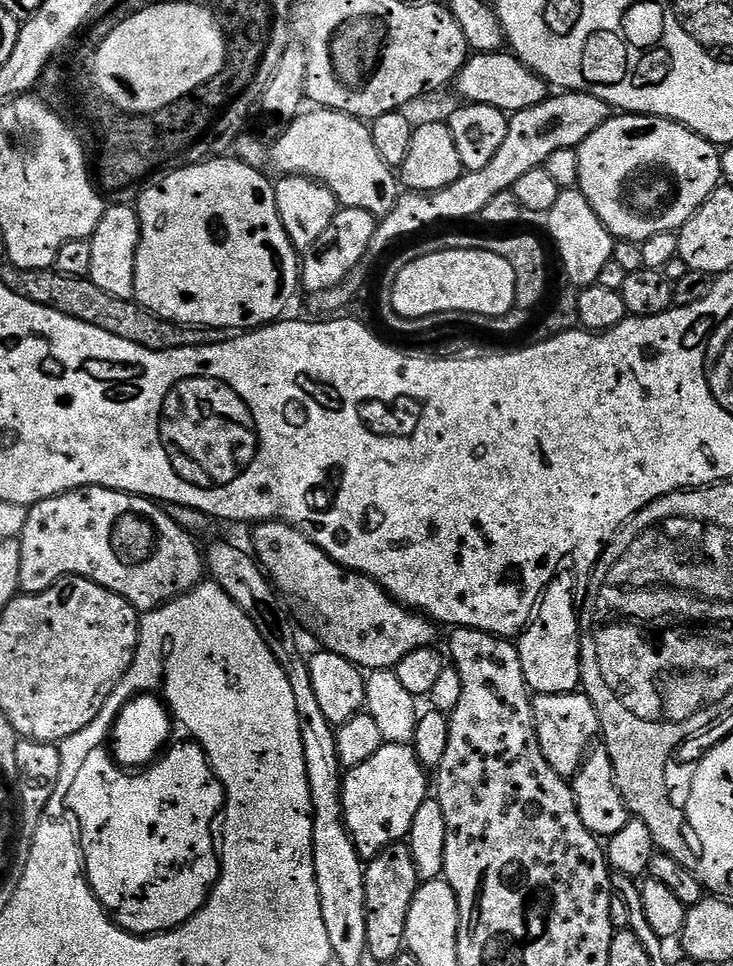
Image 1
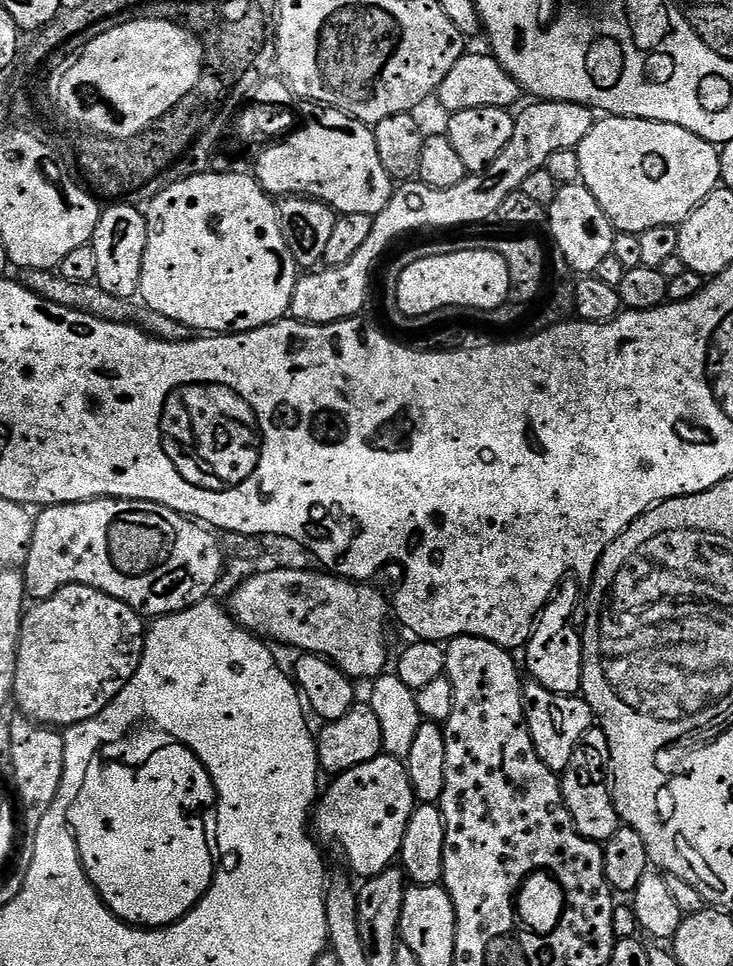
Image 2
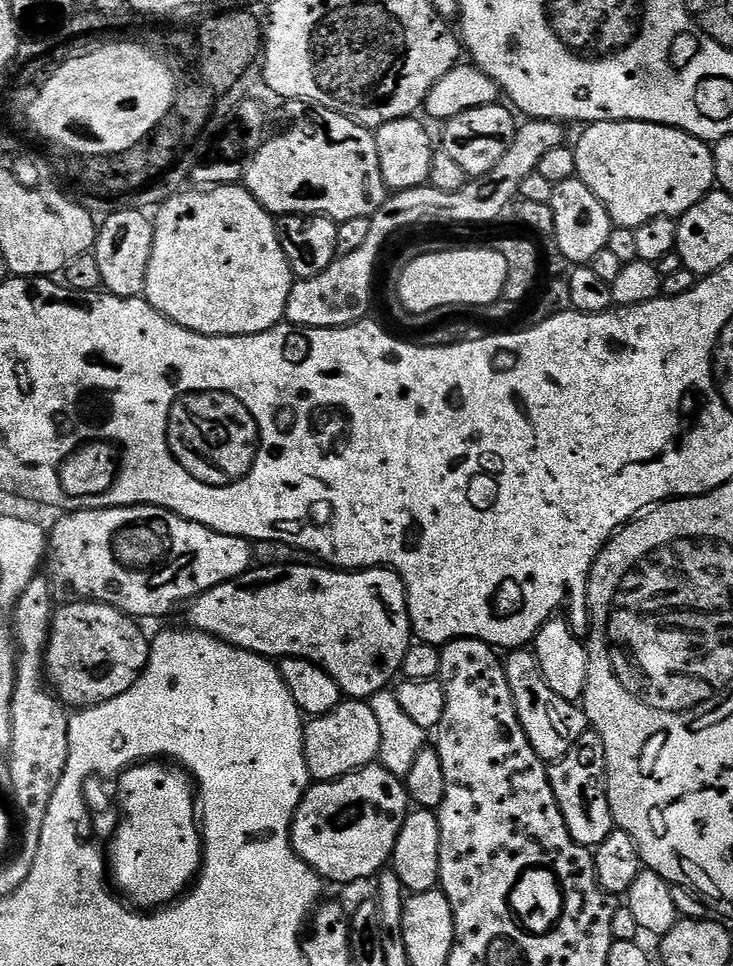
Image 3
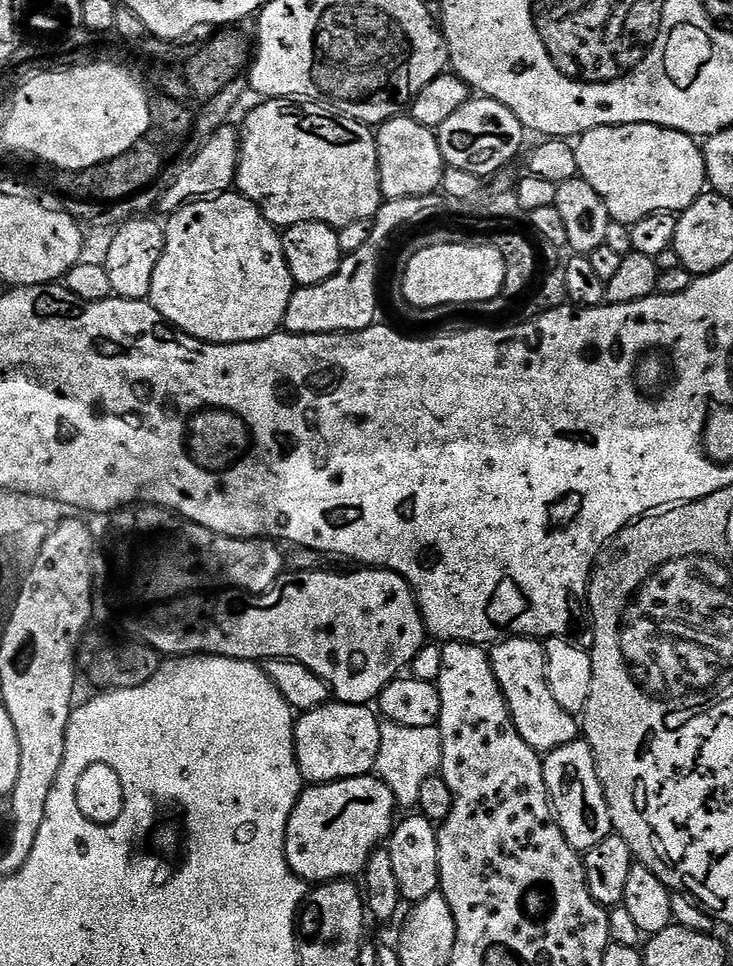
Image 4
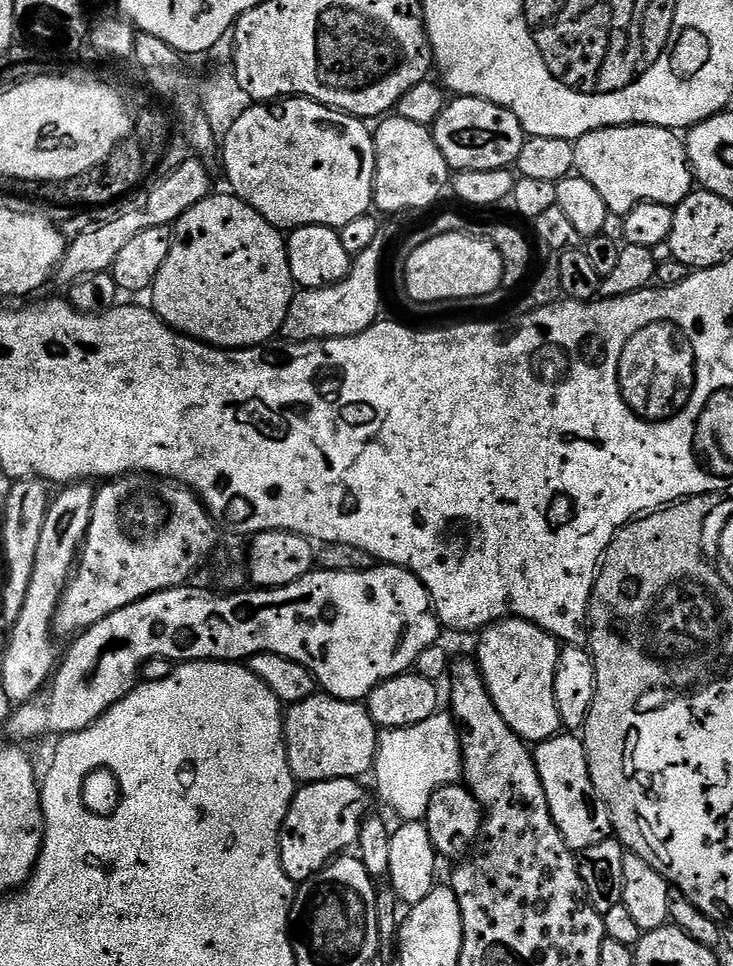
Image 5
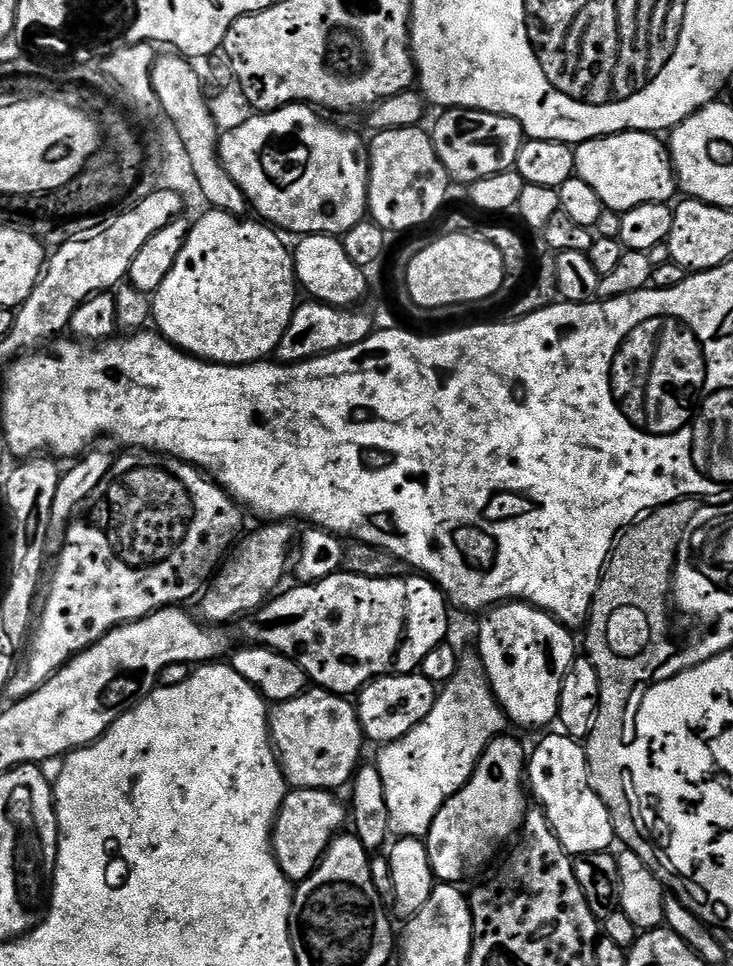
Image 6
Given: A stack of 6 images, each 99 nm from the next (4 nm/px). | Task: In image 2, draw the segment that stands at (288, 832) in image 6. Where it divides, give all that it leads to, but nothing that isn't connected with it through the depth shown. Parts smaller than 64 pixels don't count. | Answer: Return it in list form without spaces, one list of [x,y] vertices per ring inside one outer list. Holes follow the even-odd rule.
[[[387,754],[378,755],[370,762],[362,762],[362,766],[354,766],[354,770],[346,770],[331,783],[328,793],[325,796],[323,793],[322,799],[314,808],[315,835],[325,845],[337,844],[341,854],[348,859],[349,866],[360,875],[360,878],[377,876],[393,867],[402,850],[402,838],[406,834],[406,826],[418,803],[410,786],[410,778],[403,759]]]

